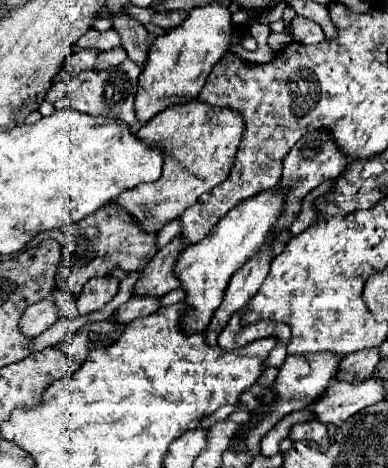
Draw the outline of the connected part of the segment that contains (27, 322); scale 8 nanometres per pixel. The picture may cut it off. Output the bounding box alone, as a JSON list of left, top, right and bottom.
[22,299,60,337]

